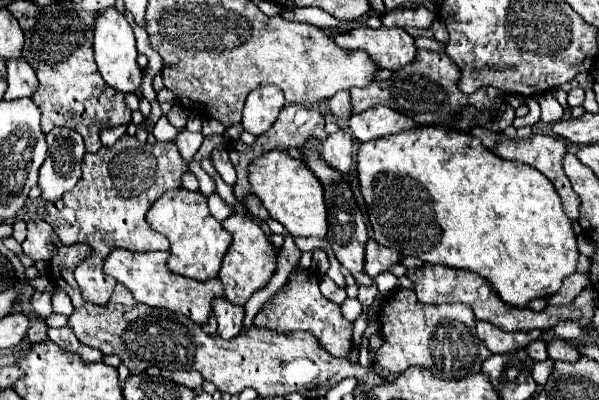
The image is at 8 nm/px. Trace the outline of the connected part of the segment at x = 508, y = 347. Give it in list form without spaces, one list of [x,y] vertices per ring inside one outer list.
[[[477,322],[477,334],[493,354],[509,354],[521,350],[531,340],[539,340],[543,332],[533,330],[533,332],[517,334],[517,332],[505,332],[489,322]]]

